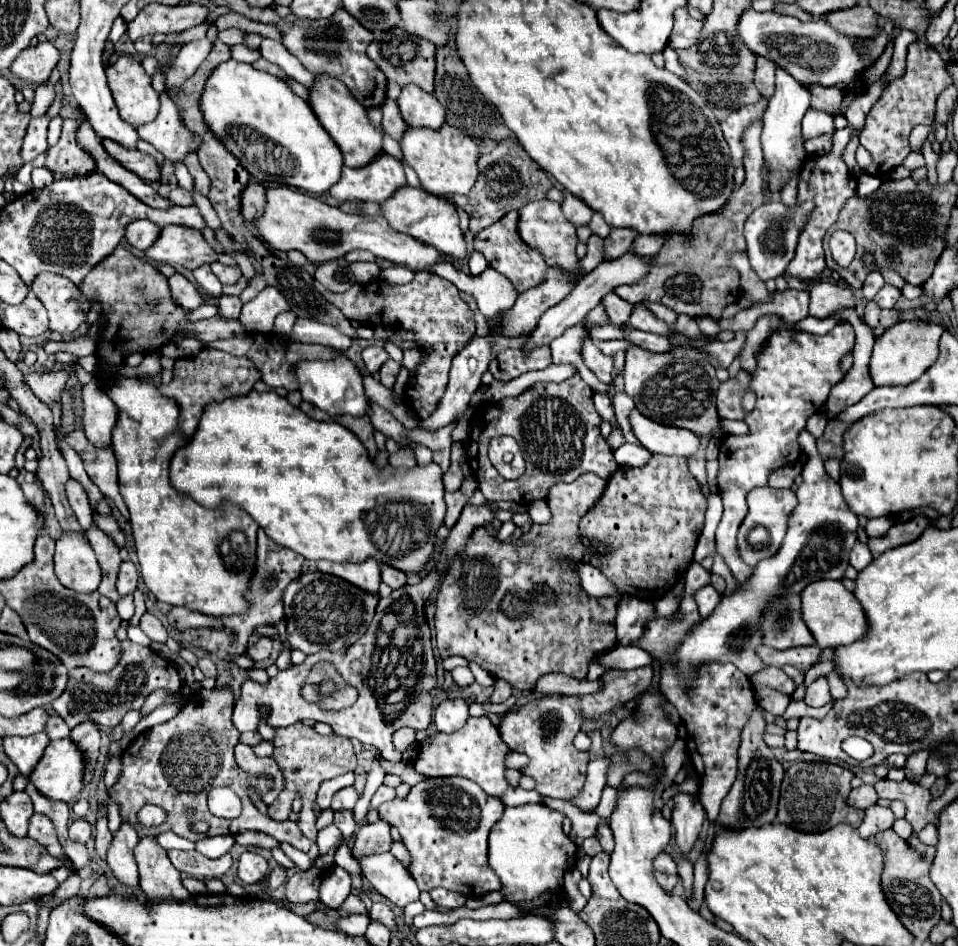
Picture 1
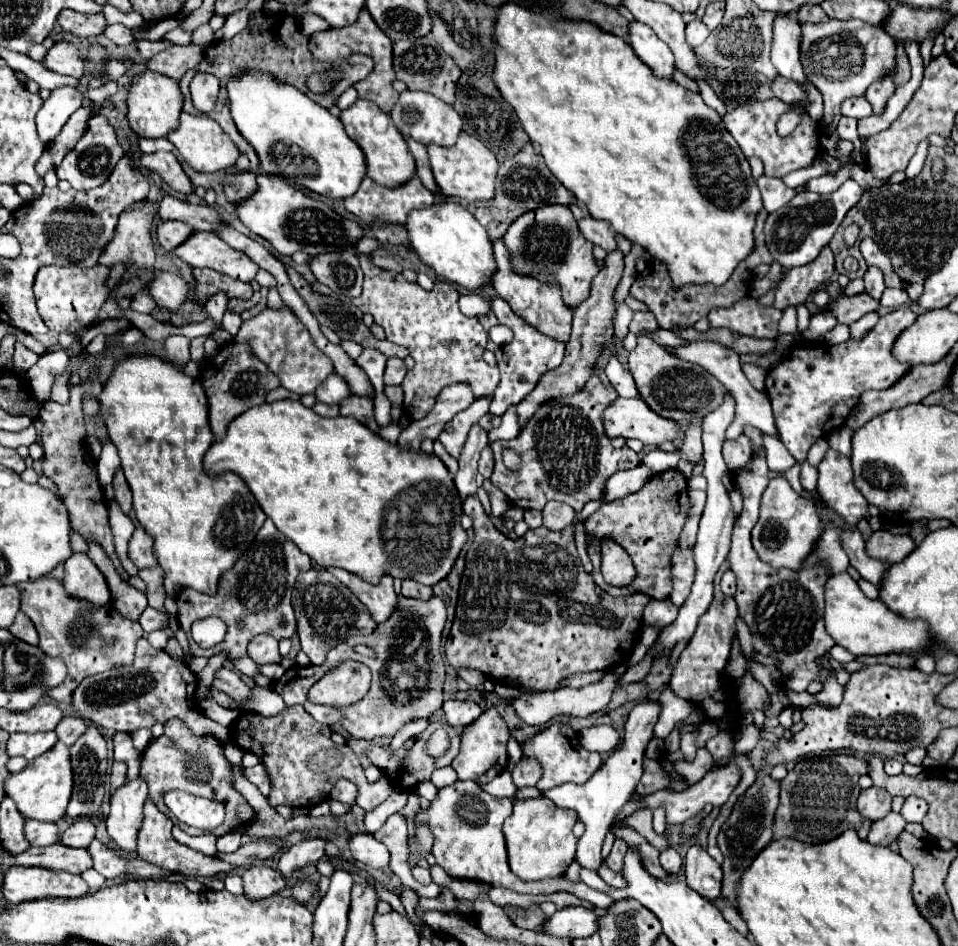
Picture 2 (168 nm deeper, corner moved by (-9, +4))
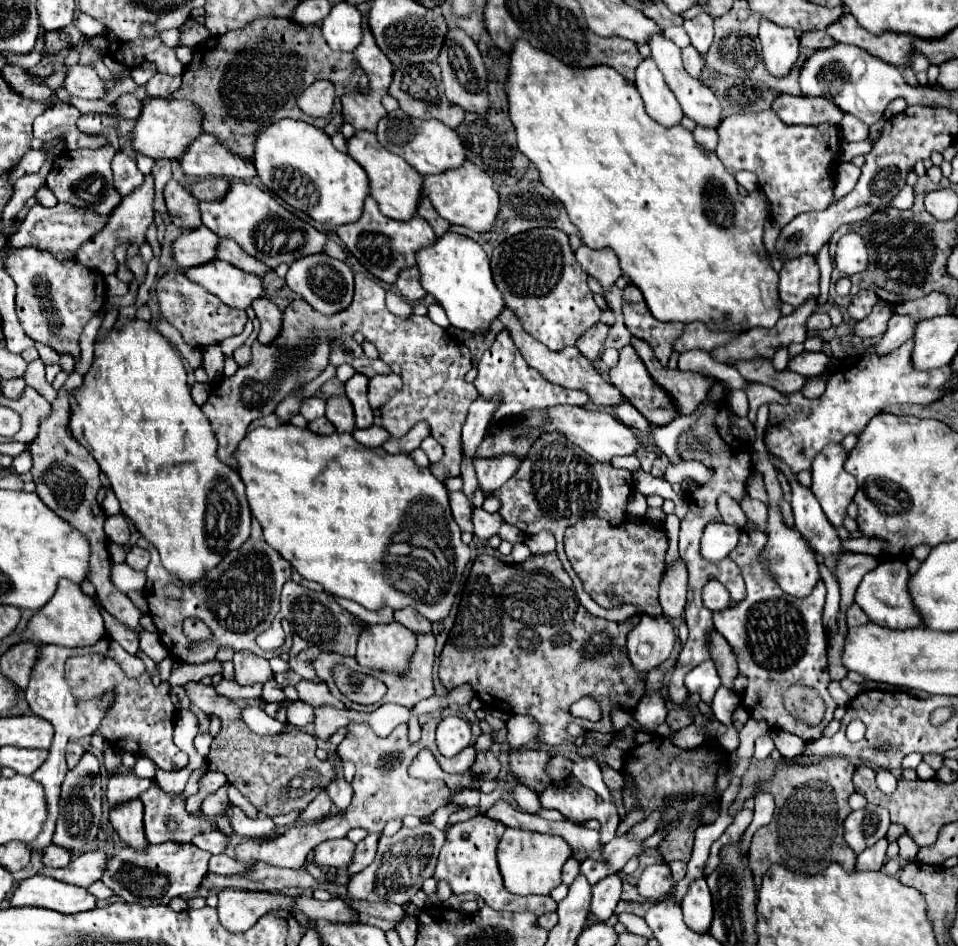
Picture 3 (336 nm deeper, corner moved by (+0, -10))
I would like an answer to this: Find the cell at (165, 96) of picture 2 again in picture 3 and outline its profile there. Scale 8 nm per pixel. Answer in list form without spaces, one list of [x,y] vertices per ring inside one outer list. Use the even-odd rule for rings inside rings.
[[[144,99],[142,115],[136,119],[134,151],[152,159],[180,159],[194,139],[200,137],[204,113],[200,107],[186,99]]]

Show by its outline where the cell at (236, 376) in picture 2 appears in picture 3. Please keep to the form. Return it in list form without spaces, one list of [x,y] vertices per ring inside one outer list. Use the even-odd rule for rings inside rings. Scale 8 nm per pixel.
[[[356,273],[354,279],[354,301],[336,315],[320,315],[316,309],[304,303],[304,299],[292,301],[282,313],[282,329],[278,337],[268,345],[254,341],[252,363],[248,367],[240,367],[234,377],[220,379],[212,387],[202,411],[210,419],[216,433],[220,461],[228,463],[230,467],[238,467],[234,451],[244,439],[248,425],[254,419],[274,413],[282,399],[286,399],[294,389],[316,379],[326,369],[332,339],[362,333],[366,341],[376,345],[380,359],[386,363],[398,363],[402,367],[402,389],[380,407],[382,427],[392,437],[404,437],[418,421],[426,421],[430,425],[430,435],[444,447],[444,457],[438,463],[432,463],[430,471],[442,483],[450,477],[460,477],[460,431],[468,413],[468,403],[472,403],[472,399],[478,395],[476,387],[464,381],[464,375],[472,369],[470,349],[464,343],[454,341],[448,331],[432,323],[428,315],[414,315],[410,319],[392,315],[384,303],[386,293],[374,279],[366,277],[364,273]]]

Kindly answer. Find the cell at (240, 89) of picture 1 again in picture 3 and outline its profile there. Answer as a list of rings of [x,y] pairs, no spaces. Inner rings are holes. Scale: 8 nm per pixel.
[[[282,119],[272,127],[266,127],[256,141],[254,165],[260,181],[292,205],[304,211],[318,223],[340,227],[354,223],[362,217],[364,201],[370,195],[366,171],[346,153],[340,153],[324,131],[304,121]],[[304,175],[312,185],[304,185]]]

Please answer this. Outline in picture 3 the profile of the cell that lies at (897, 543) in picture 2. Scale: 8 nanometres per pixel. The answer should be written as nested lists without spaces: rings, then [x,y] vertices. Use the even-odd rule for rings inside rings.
[[[844,553],[836,561],[834,577],[838,579],[840,593],[842,593],[838,625],[840,625],[842,631],[848,631],[846,629],[846,621],[844,621],[844,617],[846,617],[844,613],[848,609],[848,605],[854,601],[856,587],[860,585],[860,581],[864,579],[864,575],[870,573],[870,571],[874,571],[876,567],[878,567],[878,559],[872,557],[872,555],[864,555],[864,553]]]

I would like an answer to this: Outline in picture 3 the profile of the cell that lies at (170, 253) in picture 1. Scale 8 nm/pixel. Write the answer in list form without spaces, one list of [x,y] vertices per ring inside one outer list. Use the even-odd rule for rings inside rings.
[[[224,261],[186,269],[186,275],[234,309],[248,309],[254,299],[264,297],[260,277],[248,275]]]

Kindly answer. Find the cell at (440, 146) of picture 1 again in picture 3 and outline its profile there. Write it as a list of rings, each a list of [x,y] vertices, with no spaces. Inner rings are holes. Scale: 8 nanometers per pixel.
[[[466,161],[462,167],[444,171],[440,175],[428,175],[424,179],[424,195],[430,199],[442,219],[478,233],[490,231],[496,215],[500,213],[500,197],[492,177],[480,167],[476,167],[472,161]]]

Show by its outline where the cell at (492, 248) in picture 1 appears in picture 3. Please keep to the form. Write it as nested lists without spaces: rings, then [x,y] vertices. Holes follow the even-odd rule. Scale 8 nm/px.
[[[504,311],[504,315],[500,315],[500,321],[508,327],[508,333],[510,337],[514,339],[516,347],[520,349],[522,357],[526,359],[526,363],[536,369],[544,379],[548,379],[550,383],[554,385],[560,385],[560,387],[566,387],[566,389],[578,389],[578,391],[584,391],[588,393],[590,401],[598,407],[614,407],[614,405],[620,405],[624,401],[624,397],[620,395],[620,391],[616,391],[610,383],[606,383],[602,379],[602,375],[596,371],[596,367],[592,363],[588,363],[588,359],[574,347],[566,347],[564,351],[560,351],[560,355],[556,355],[554,351],[548,351],[540,341],[528,337],[526,331],[522,331],[520,327],[520,321],[512,315],[512,311]]]

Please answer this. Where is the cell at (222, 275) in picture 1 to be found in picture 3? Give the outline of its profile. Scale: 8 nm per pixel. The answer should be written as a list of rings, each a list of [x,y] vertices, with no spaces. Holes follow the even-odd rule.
[[[180,269],[168,271],[164,277],[160,277],[156,295],[158,295],[162,315],[168,319],[170,325],[174,325],[182,333],[184,341],[196,349],[204,349],[208,345],[222,343],[226,337],[240,335],[248,321],[246,311],[236,311],[236,309],[220,303],[220,299],[216,299],[216,295],[206,291],[202,285],[190,281],[186,277],[186,273]]]

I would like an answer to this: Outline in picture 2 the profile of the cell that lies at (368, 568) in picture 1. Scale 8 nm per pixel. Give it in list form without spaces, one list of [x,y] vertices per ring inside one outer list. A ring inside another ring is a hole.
[[[331,567],[327,569],[329,573],[333,573],[341,583],[345,583],[357,597],[361,603],[365,603],[365,607],[369,609],[371,617],[381,623],[385,621],[385,617],[389,617],[389,613],[393,611],[393,605],[397,601],[397,595],[393,591],[393,577],[383,575],[381,581],[377,585],[361,579],[359,575],[339,569],[339,567]]]

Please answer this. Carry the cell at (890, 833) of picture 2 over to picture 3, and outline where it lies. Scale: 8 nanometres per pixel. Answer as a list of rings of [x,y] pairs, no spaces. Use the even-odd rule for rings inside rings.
[[[880,839],[880,843],[868,847],[868,851],[862,851],[856,859],[856,871],[882,871],[886,863],[886,847],[888,839]]]

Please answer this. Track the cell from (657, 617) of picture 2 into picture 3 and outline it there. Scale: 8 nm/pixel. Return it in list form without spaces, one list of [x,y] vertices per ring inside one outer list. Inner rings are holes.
[[[642,615],[642,621],[638,623],[638,627],[632,629],[628,635],[628,659],[632,661],[636,671],[650,671],[668,659],[676,638],[673,626],[670,625],[670,621],[664,619],[664,615],[660,615],[660,619],[652,615]]]

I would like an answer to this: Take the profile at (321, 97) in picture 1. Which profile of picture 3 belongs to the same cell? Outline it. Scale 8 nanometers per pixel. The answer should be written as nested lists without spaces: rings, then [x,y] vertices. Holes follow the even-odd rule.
[[[356,131],[356,135],[348,141],[348,153],[368,173],[370,195],[376,199],[380,211],[390,219],[410,221],[418,209],[424,177],[418,171],[414,171],[414,167],[408,167],[408,163],[404,163],[404,159],[400,159],[398,155],[384,151],[384,147],[380,147],[380,143],[376,143],[376,135],[368,133],[368,131]]]

